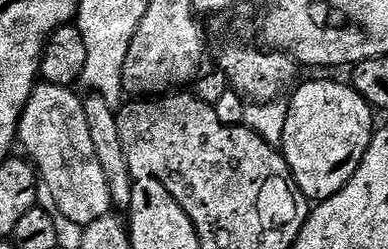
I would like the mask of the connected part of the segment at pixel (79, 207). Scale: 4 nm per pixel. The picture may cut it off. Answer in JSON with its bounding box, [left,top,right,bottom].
[17,85,112,227]

